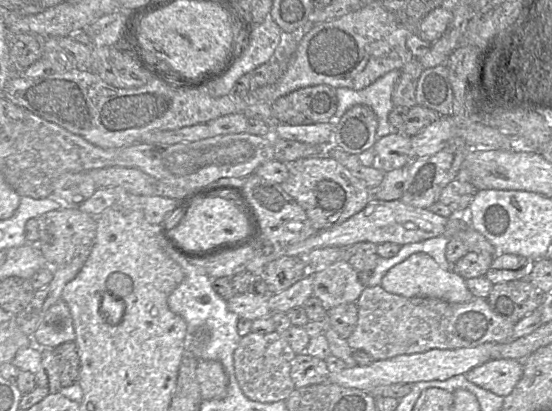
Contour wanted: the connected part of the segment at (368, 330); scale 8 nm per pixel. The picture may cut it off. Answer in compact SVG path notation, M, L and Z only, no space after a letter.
M380 285L366 287L356 302L358 308L357 324L347 338L352 350L362 350L374 361L386 360L399 355L423 353L432 349L471 348L484 343L507 343L512 339L514 323L495 314L486 299L473 297L467 303L450 303L438 298L407 298L386 292Z

